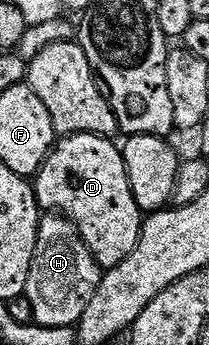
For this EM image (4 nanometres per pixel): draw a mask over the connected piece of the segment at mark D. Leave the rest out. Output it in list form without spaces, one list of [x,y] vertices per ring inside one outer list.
[[[78,133],[72,137],[65,137],[56,140],[54,149],[51,150],[51,154],[45,159],[45,163],[39,172],[35,174],[33,178],[33,184],[35,186],[35,197],[38,199],[40,206],[47,211],[55,211],[58,205],[63,205],[62,212],[76,225],[79,229],[81,239],[85,239],[85,243],[89,247],[89,251],[95,257],[95,262],[98,263],[99,268],[106,271],[117,267],[121,263],[125,263],[125,259],[129,259],[129,255],[133,255],[133,247],[137,247],[139,242],[139,236],[143,230],[143,222],[145,220],[145,214],[143,210],[137,207],[137,199],[133,199],[133,191],[129,187],[129,175],[127,174],[127,168],[123,162],[123,150],[116,142],[109,137],[98,137],[97,135],[89,135],[88,133]]]

